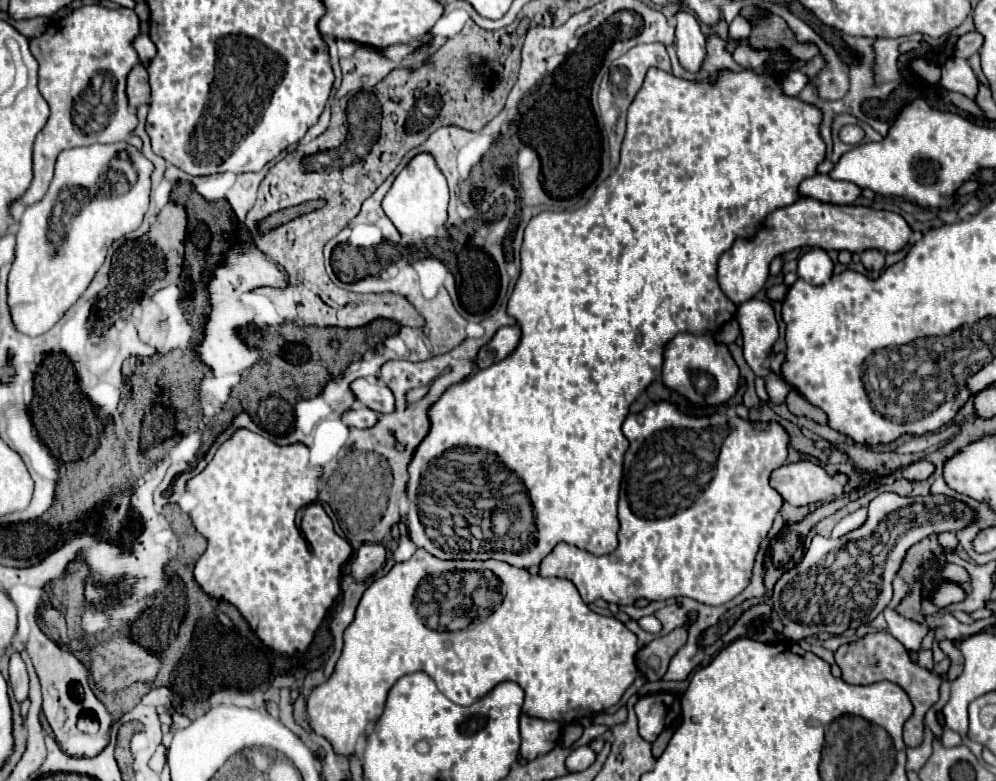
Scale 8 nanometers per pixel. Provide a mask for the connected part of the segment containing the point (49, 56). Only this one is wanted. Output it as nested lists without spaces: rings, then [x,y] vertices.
[[[84,5],[72,11],[68,17],[58,19],[56,25],[48,25],[48,29],[42,35],[30,39],[32,55],[40,65],[38,87],[42,97],[50,105],[50,117],[34,141],[34,181],[28,193],[24,193],[24,197],[18,203],[32,205],[46,195],[54,175],[54,163],[60,151],[70,147],[92,145],[92,143],[124,141],[134,131],[134,127],[138,125],[138,117],[136,113],[130,111],[130,105],[128,105],[126,77],[132,71],[132,67],[140,61],[136,49],[132,47],[132,41],[140,35],[138,23],[140,21],[134,11],[124,11],[124,9],[110,11],[100,5]]]

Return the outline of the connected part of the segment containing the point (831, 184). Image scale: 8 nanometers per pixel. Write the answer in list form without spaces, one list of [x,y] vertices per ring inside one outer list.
[[[814,175],[800,183],[800,197],[812,197],[832,205],[852,205],[860,195],[860,187],[848,181],[834,181],[828,175]]]

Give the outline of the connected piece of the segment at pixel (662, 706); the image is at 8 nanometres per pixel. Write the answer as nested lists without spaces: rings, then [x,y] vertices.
[[[656,693],[638,699],[636,715],[640,723],[640,735],[646,741],[656,741],[656,737],[668,725],[674,725],[680,717],[680,699],[672,693]]]

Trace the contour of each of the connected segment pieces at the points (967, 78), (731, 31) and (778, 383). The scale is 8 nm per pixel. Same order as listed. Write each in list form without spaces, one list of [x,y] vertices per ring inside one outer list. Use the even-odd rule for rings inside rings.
[[[956,57],[950,59],[942,67],[942,83],[940,85],[948,91],[962,93],[970,99],[976,99],[976,93],[978,93],[978,79],[976,79],[972,67],[968,65],[968,61],[956,59]]]
[[[736,17],[728,28],[728,40],[726,41],[726,49],[732,53],[736,47],[735,41],[741,40],[747,44],[749,43],[749,37],[751,33],[751,25],[744,19],[744,17]]]
[[[764,379],[766,383],[766,391],[768,391],[768,399],[774,405],[782,405],[786,395],[792,391],[792,387],[784,381],[784,379]]]

